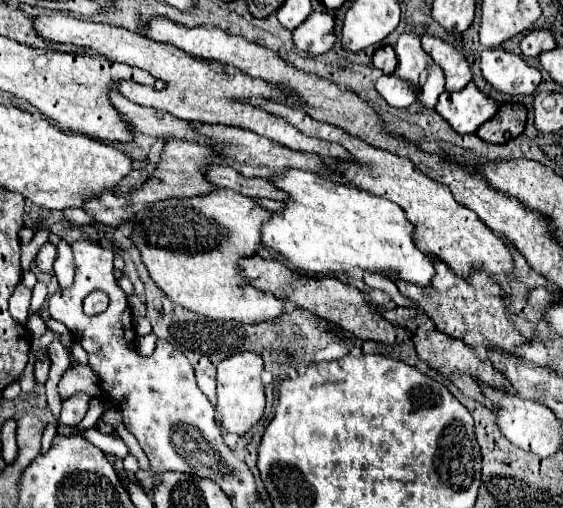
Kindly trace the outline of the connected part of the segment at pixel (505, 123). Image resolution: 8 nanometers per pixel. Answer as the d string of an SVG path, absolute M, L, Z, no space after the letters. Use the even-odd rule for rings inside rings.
M505 103L493 119L477 129L477 135L487 143L507 143L525 129L527 109L521 103Z

